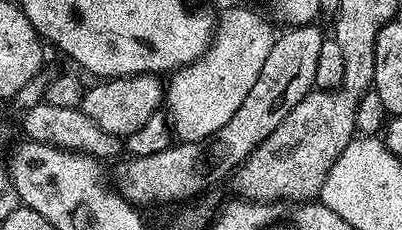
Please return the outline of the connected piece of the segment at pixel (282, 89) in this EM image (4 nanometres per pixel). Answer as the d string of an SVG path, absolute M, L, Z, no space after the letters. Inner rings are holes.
M316 24L285 27L284 33L277 35L270 46L266 62L258 73L258 78L251 87L249 94L242 101L242 106L234 111L234 116L220 130L204 140L172 142L168 148L159 150L156 154L147 154L145 157L132 156L119 161L116 169L111 169L110 180L114 185L116 193L124 200L128 200L133 206L140 204L166 204L170 200L182 200L186 196L194 196L203 188L216 184L224 175L235 173L236 169L244 163L248 155L253 152L260 143L294 110L294 106L305 97L305 94L313 91L315 87L315 67L318 66L319 51L322 50L322 42L325 40L325 33Z

